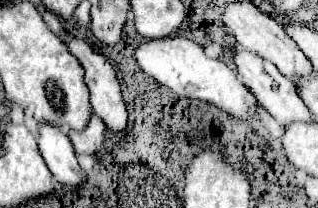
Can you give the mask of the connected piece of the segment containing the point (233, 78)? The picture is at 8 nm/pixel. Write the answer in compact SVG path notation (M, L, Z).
M179 36L163 38L163 40L147 40L135 48L133 56L135 56L139 68L147 76L157 80L161 86L167 86L169 90L173 90L175 94L185 96L185 98L197 98L197 100L211 102L217 108L229 112L231 116L243 118L255 132L259 132L263 138L267 138L267 134L269 134L267 128L245 106L247 88L243 88L243 84L239 84L239 76L233 70L229 70L229 66L225 62L207 58L203 48L199 44L195 44L193 40L179 38Z

